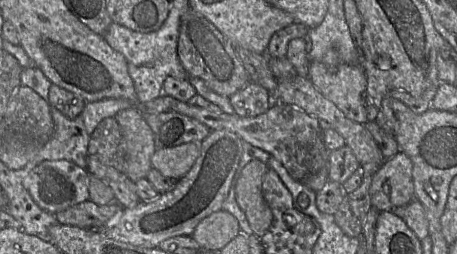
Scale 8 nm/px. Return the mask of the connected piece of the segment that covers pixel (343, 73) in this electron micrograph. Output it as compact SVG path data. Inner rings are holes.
M310 62L308 78L347 118L365 125L377 117L379 109L367 95L367 80L360 65L328 67Z

